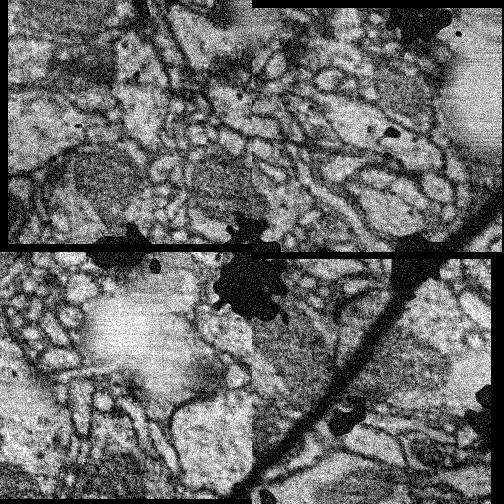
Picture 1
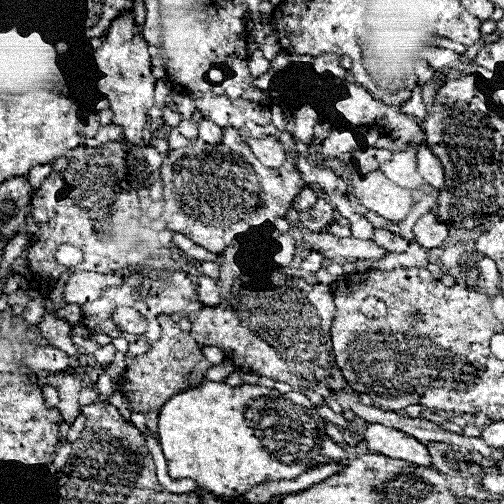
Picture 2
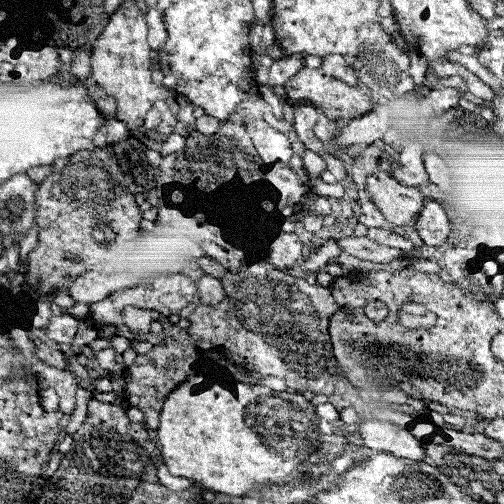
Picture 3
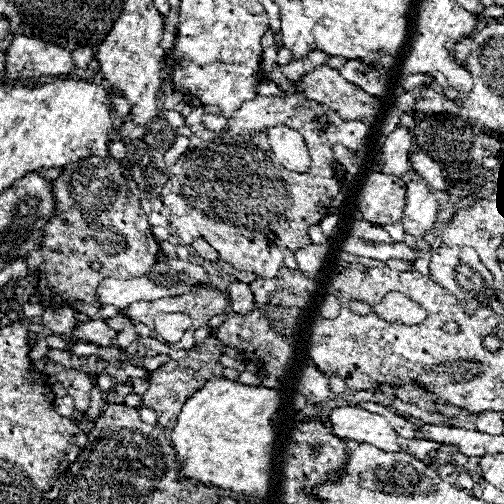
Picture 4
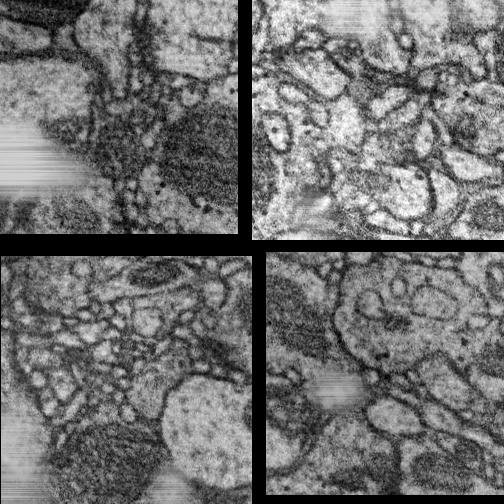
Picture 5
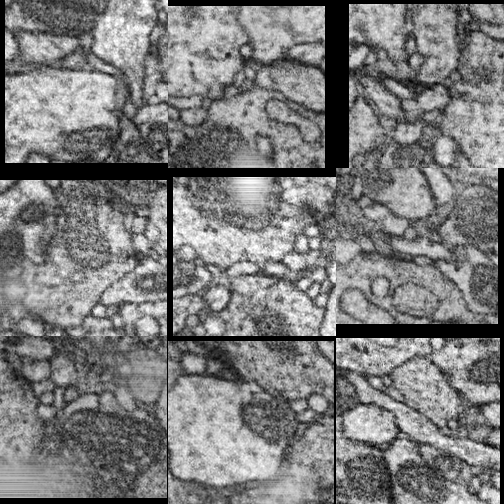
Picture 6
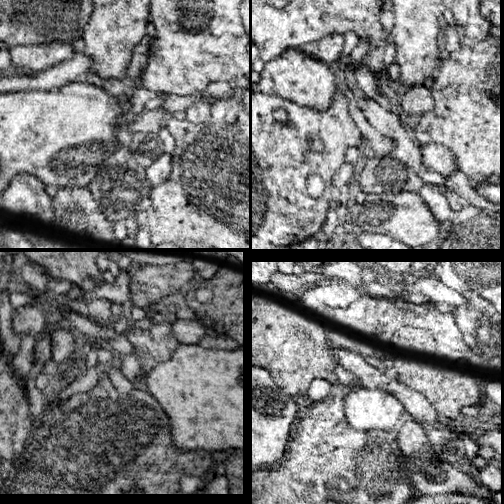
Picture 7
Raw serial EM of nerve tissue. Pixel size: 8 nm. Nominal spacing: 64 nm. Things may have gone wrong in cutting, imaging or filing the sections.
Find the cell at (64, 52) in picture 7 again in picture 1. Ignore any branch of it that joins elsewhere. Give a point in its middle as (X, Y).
(22, 60)

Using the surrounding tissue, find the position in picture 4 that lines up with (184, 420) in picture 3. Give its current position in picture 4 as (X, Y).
(201, 424)

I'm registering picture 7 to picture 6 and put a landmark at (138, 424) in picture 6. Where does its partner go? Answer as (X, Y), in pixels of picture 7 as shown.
(133, 407)

